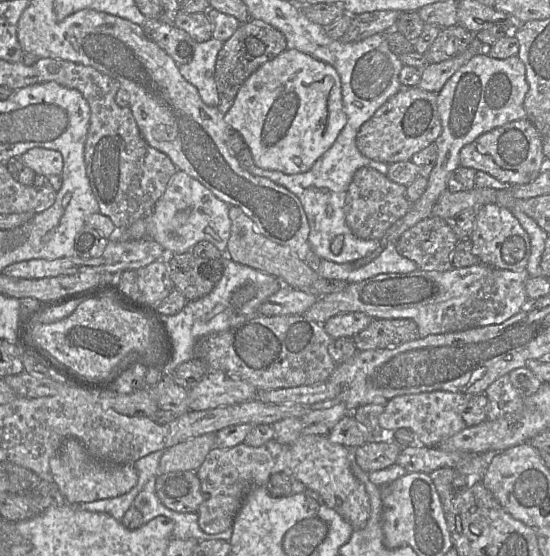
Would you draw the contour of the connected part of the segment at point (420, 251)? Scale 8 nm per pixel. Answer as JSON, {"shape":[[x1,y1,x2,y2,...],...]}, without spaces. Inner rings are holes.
{"shape":[[429,216,403,232,395,246,399,254,417,264,418,270,443,272,453,268,451,255,458,241,447,220]]}

